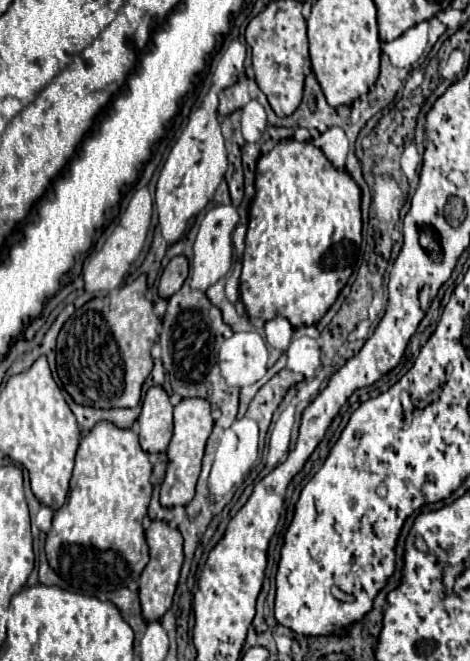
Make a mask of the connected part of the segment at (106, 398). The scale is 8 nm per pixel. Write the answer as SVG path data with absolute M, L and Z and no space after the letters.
M141 274L131 284L105 296L95 296L77 308L63 324L55 356L57 374L69 396L91 408L135 408L141 400L141 386L153 370L151 346L159 336L161 320L153 314L153 304L145 298L147 286Z

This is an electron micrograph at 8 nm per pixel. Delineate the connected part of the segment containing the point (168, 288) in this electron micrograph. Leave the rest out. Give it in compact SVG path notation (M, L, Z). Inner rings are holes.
M175 256L167 268L163 270L161 278L159 278L159 296L161 298L169 298L171 294L175 294L181 284L185 282L185 278L189 276L189 262L185 256Z

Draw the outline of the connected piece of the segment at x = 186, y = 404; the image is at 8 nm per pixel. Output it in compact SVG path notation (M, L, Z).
M201 398L181 400L173 410L173 424L175 424L173 438L167 446L169 462L167 462L167 472L165 472L165 478L161 482L161 494L159 494L159 502L165 508L185 506L195 496L195 482L197 482L199 472L201 472L201 458L203 458L205 442L207 442L211 428L213 428L211 404L207 400L201 400Z

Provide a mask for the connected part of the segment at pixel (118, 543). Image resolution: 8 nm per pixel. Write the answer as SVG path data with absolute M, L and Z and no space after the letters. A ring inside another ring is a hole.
M99 422L81 438L69 498L55 512L45 540L49 566L71 590L99 596L139 580L139 574L149 562L141 522L147 516L153 492L149 482L151 468L149 454L141 450L139 436L133 430Z

